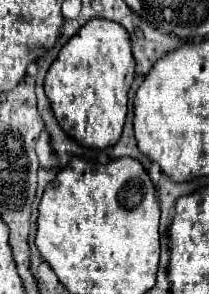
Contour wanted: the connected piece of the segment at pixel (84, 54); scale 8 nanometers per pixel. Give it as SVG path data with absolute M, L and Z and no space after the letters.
M91 19L73 35L51 63L45 77L45 93L61 129L85 147L111 147L119 141L127 93L135 77L135 59L125 27L105 19Z

